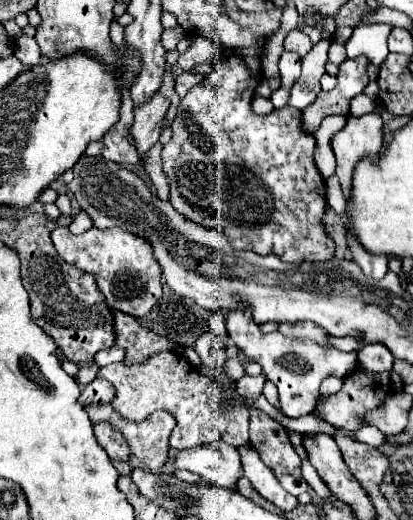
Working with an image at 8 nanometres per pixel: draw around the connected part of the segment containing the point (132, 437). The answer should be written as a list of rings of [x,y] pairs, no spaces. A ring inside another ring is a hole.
[[[88,404],[84,408],[90,416],[90,420],[96,422],[110,422],[114,430],[120,430],[124,434],[130,450],[134,456],[138,456],[144,466],[158,470],[168,458],[168,436],[172,428],[176,426],[174,418],[168,412],[154,414],[146,422],[128,422],[122,420],[108,404]],[[94,414],[94,416],[92,416]],[[100,416],[100,418],[96,418]]]

